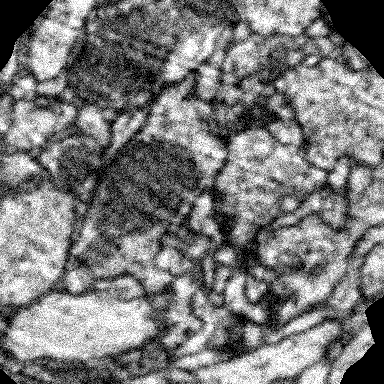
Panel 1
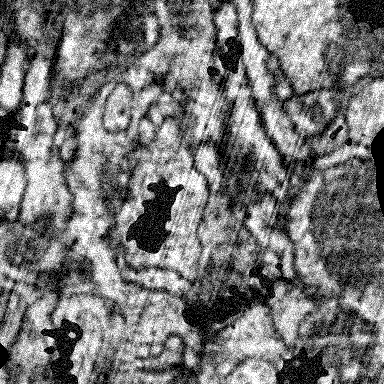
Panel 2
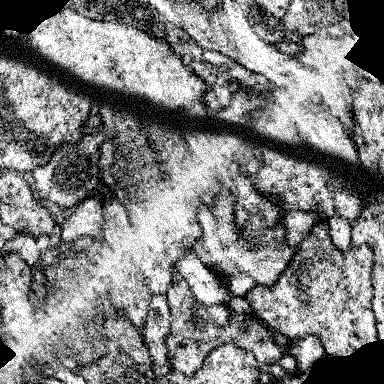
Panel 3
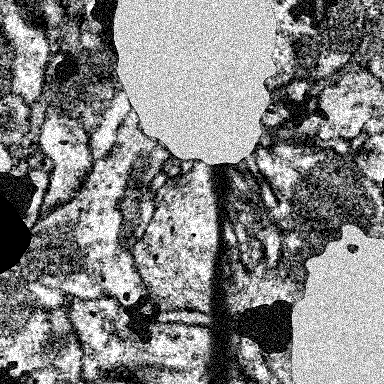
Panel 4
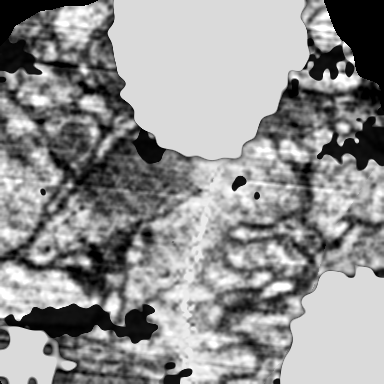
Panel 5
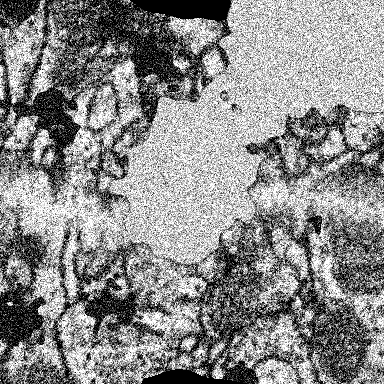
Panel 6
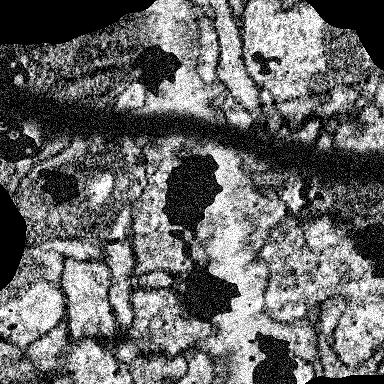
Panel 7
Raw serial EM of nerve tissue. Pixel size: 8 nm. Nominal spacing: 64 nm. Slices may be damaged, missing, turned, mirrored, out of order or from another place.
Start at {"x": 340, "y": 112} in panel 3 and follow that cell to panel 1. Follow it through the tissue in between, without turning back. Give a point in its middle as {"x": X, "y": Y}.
{"x": 312, "y": 379}

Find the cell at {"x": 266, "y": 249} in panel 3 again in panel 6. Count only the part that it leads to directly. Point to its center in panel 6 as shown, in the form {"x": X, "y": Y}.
{"x": 168, "y": 269}

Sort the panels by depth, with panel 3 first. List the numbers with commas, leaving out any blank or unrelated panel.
3, 1, 5, 6, 2, 4, 7

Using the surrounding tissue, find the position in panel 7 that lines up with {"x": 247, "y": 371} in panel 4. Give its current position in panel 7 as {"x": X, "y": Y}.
{"x": 278, "y": 309}

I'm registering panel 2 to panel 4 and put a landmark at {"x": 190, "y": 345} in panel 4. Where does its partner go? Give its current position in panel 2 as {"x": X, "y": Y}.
{"x": 152, "y": 304}

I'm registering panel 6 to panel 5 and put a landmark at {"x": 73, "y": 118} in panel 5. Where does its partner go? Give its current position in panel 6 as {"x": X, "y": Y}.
{"x": 329, "y": 129}

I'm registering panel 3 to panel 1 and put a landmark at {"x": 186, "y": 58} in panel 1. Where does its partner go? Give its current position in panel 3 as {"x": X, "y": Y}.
{"x": 123, "y": 330}

